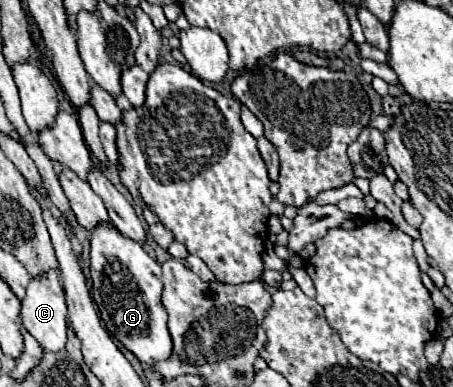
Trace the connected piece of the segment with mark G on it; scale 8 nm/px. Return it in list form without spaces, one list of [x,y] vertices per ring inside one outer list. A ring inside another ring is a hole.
[[[100,223],[96,225],[90,237],[90,271],[92,271],[92,297],[100,309],[100,317],[104,319],[108,331],[122,343],[126,349],[130,349],[142,363],[154,365],[160,359],[168,359],[172,351],[172,339],[166,327],[168,315],[160,301],[162,297],[162,279],[160,279],[160,265],[156,259],[152,259],[140,243],[132,241],[130,237],[122,235],[112,223]]]

